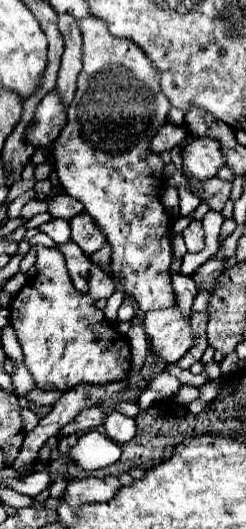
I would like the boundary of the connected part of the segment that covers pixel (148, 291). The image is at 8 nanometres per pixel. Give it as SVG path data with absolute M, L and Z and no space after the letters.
M95 16L81 18L79 28L83 34L83 70L77 78L75 98L67 108L67 124L61 130L61 136L51 144L53 166L63 190L77 198L97 226L103 228L105 238L113 248L111 270L121 280L125 294L133 296L143 312L165 308L175 302L169 278L169 264L173 260L171 216L159 200L165 164L159 154L151 152L149 144L157 130L167 122L171 104L161 92L157 68L137 44L129 38L111 36L107 24Z

